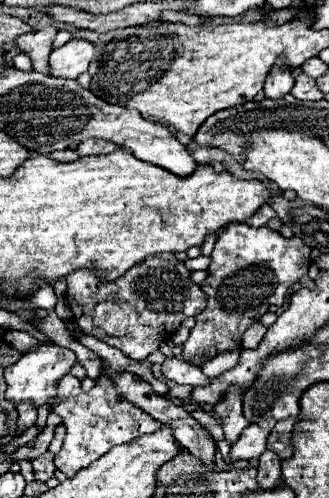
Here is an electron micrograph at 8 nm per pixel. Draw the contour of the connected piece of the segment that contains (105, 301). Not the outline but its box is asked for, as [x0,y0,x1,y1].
[66,254,206,362]

